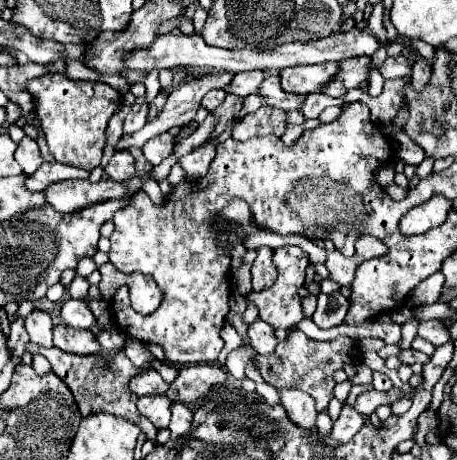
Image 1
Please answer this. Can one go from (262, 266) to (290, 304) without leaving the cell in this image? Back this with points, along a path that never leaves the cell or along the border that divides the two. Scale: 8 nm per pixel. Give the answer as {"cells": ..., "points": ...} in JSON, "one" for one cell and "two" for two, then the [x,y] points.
{"cells":"two","points":[[252,292],[264,291],[275,284],[278,271],[277,266],[272,260],[274,250]]}

